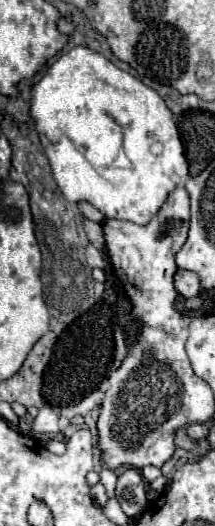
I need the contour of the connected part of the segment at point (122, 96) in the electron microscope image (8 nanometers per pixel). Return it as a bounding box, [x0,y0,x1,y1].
[29,46,189,224]

